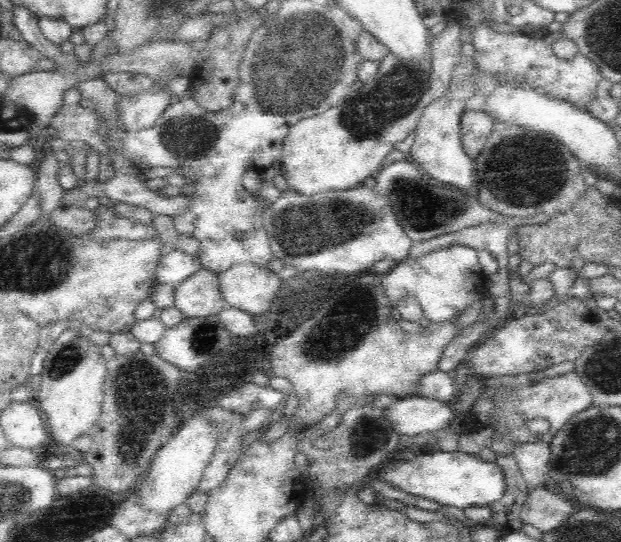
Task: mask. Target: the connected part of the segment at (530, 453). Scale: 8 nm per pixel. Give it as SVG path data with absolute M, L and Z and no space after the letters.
M525 442L511 448L514 448L514 450L511 450L510 454L518 463L518 468L530 491L533 488L544 487L544 484L552 482L547 463L550 460L549 444Z

